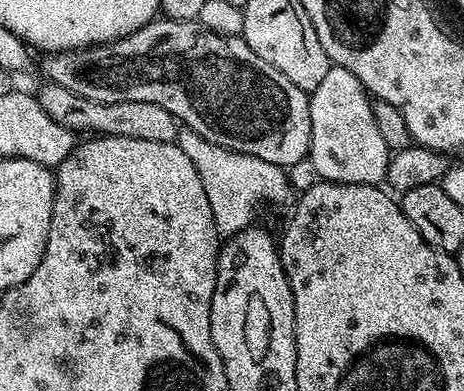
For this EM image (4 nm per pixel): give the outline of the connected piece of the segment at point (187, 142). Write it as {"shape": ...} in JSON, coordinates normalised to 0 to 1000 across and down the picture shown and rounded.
{"shape":[[[399,327],[386,330],[379,371],[392,381],[397,399],[405,399],[405,409],[414,409],[414,430],[422,430],[431,471],[440,471],[440,501],[448,501],[448,522],[457,522],[457,563],[472,601],[494,604],[532,586],[545,570],[539,565],[547,545],[571,517],[608,517],[625,496],[619,437],[595,419],[578,419],[578,409],[468,373]]]}

